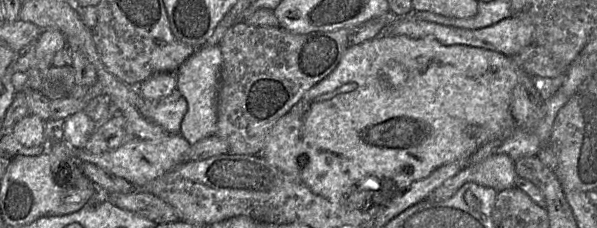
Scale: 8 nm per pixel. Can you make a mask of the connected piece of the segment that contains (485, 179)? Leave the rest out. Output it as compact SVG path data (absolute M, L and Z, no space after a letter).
M506 154L491 155L479 163L468 164L455 176L436 188L425 200L432 202L446 200L468 182L474 182L500 192L513 188L517 176L515 161L510 156Z

